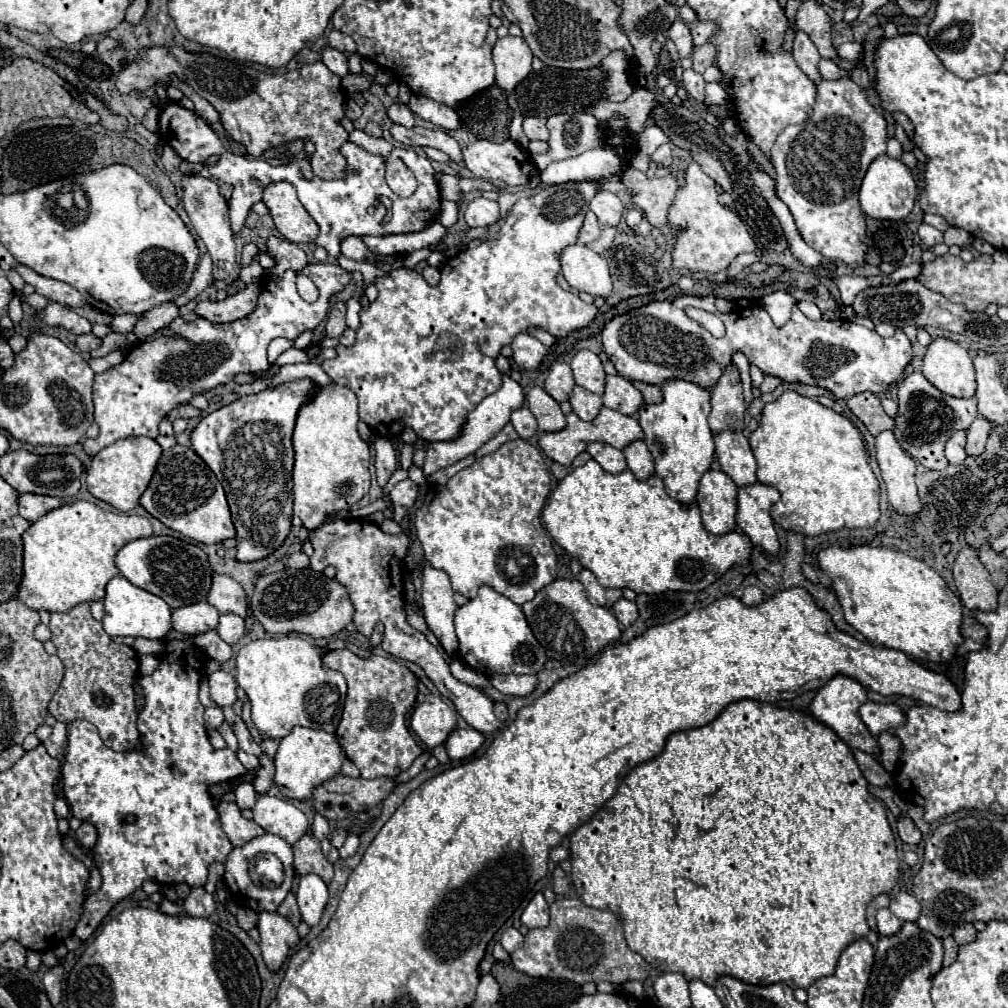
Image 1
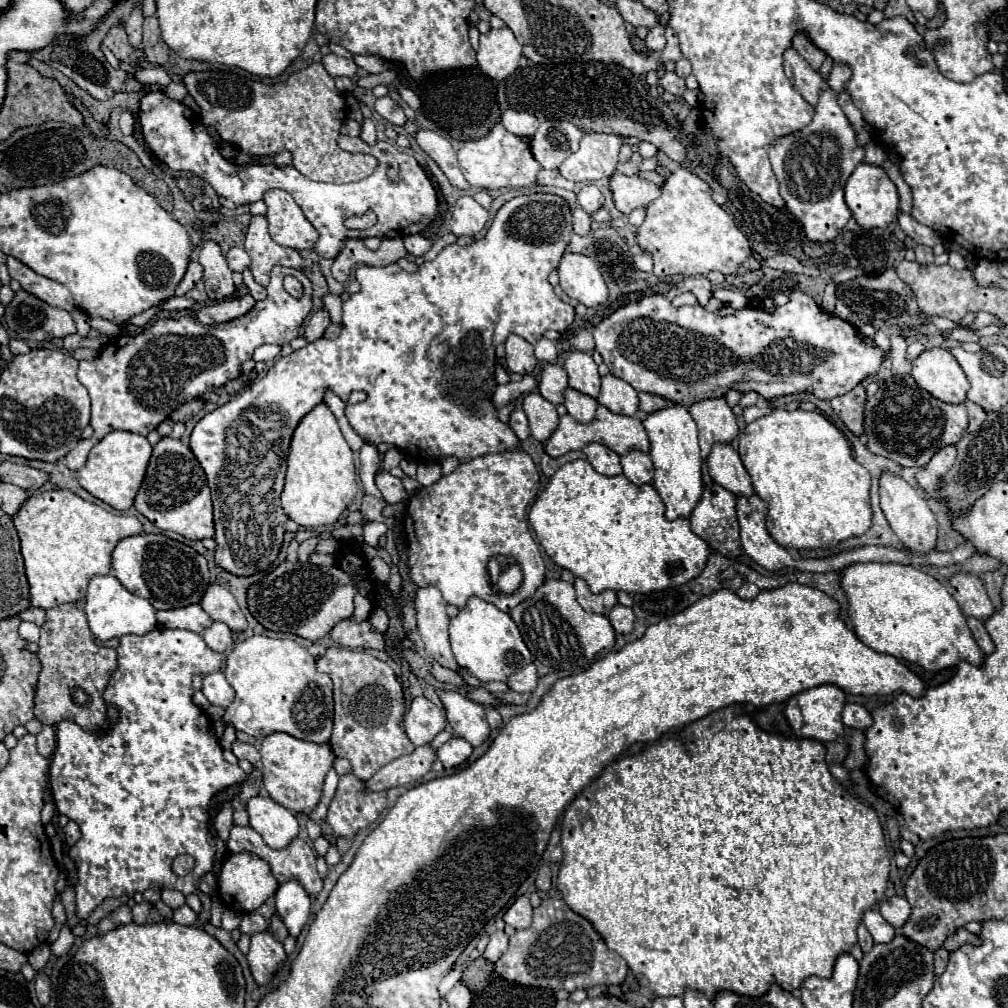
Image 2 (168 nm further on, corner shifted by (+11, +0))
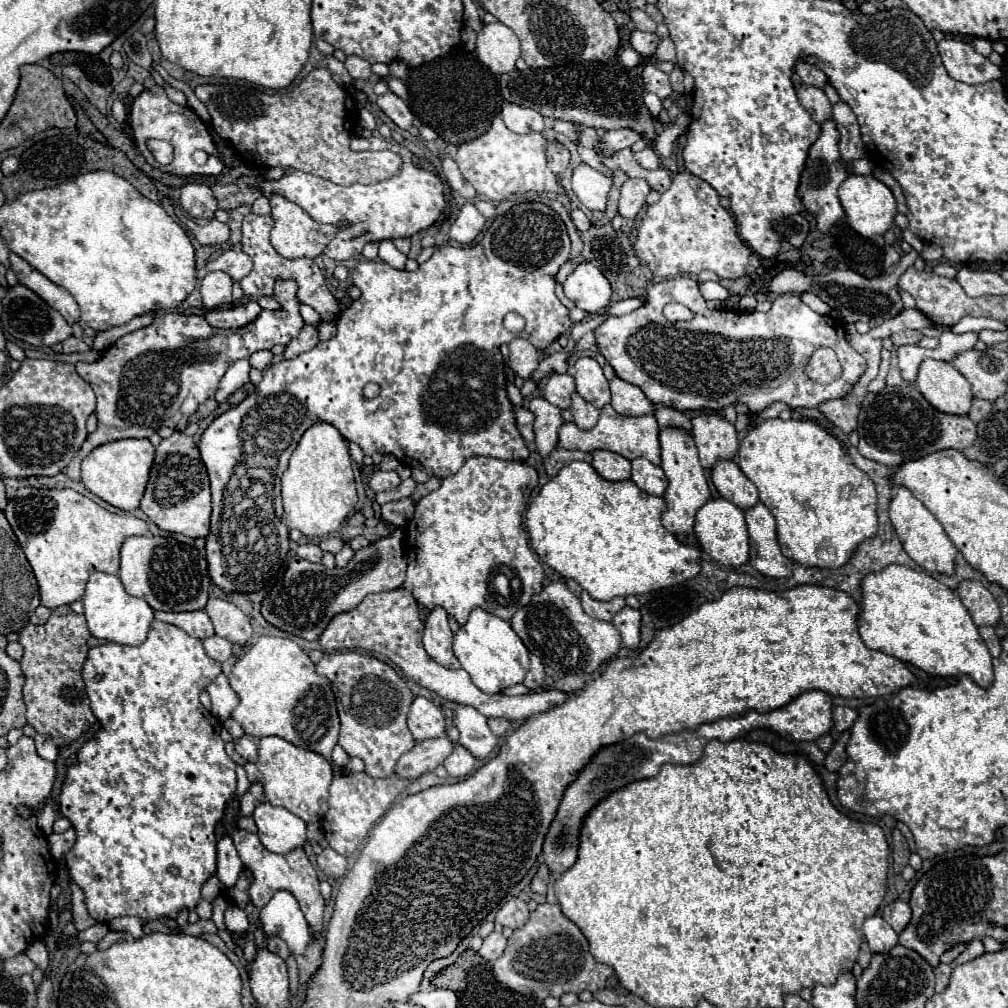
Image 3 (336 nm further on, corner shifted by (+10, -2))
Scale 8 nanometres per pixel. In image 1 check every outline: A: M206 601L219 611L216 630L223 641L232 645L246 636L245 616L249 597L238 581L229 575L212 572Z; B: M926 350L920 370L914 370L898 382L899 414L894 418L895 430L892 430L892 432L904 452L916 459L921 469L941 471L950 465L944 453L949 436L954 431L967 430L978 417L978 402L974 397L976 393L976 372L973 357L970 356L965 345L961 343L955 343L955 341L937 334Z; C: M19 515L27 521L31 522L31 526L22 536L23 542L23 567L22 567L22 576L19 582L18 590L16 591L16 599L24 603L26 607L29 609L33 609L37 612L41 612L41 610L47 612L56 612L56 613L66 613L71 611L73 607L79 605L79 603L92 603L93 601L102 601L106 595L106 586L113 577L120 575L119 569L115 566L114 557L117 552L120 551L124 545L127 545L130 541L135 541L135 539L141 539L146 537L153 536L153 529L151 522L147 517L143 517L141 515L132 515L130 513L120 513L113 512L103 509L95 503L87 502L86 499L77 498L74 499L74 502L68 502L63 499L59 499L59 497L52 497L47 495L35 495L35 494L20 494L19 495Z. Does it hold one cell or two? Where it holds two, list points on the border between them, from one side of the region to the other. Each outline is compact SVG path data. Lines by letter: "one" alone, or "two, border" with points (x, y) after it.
A: two, border (220, 614), (235, 612), (244, 618)
B: two, border (920, 370), (932, 384), (943, 392), (958, 397), (973, 397)
C: two, border (67, 502), (49, 510), (31, 522)

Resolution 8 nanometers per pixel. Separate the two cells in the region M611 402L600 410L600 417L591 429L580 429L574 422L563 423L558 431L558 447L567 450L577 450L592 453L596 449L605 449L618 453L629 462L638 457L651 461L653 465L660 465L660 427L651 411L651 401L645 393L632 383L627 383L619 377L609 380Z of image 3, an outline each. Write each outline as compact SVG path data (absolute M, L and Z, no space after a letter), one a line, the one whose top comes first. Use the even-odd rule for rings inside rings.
M619 377L609 380L611 392L610 405L619 415L635 417L648 415L651 411L651 401L645 397L645 393L632 383L627 383Z
M610 404L600 410L600 417L591 429L580 429L574 422L563 423L558 431L558 447L567 450L577 450L592 453L596 449L605 449L618 453L629 462L638 457L651 461L653 465L660 465L660 427L653 415L626 417L619 415Z

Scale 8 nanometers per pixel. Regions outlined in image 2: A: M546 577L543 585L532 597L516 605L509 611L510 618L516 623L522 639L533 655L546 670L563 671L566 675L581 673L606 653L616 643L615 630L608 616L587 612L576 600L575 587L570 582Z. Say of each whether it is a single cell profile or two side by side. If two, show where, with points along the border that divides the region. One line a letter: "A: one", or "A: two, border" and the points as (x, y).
A: one

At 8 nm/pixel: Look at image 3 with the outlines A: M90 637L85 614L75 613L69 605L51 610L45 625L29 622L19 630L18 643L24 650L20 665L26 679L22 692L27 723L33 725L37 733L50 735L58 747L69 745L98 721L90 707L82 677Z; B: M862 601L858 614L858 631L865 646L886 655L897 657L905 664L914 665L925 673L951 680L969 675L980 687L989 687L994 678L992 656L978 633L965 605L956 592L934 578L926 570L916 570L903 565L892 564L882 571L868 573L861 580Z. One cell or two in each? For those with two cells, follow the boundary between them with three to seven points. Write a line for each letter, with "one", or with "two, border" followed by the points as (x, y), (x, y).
A: one
B: one

